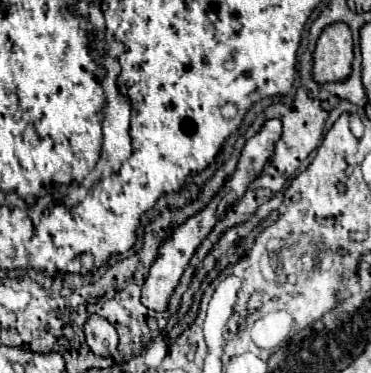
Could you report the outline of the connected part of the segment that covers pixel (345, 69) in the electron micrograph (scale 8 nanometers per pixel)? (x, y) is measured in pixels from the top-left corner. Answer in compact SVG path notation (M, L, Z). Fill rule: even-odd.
M332 23L316 41L312 59L312 79L316 83L342 81L352 69L352 33L346 23Z

